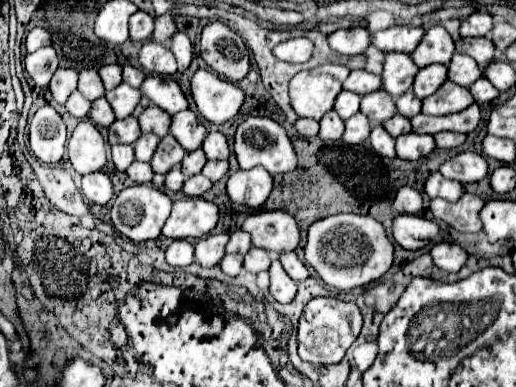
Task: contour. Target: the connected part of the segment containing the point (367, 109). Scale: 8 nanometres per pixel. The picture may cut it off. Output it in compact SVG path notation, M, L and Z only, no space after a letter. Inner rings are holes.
M374 91L362 97L360 111L370 119L372 125L380 125L382 121L388 121L396 115L396 103L386 91Z

